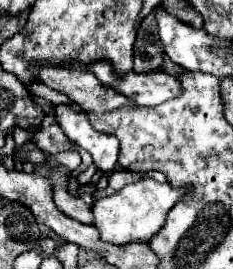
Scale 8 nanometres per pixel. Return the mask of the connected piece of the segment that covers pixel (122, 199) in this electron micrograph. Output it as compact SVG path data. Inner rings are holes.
M140 179L138 183L126 185L124 189L120 189L118 193L98 199L92 205L94 211L94 219L96 219L96 229L100 231L102 239L106 243L114 243L114 245L128 245L132 241L140 241L140 243L150 243L150 239L164 227L166 223L166 215L168 211L190 191L190 187L182 187L182 189L174 189L168 183L158 183L154 179Z

